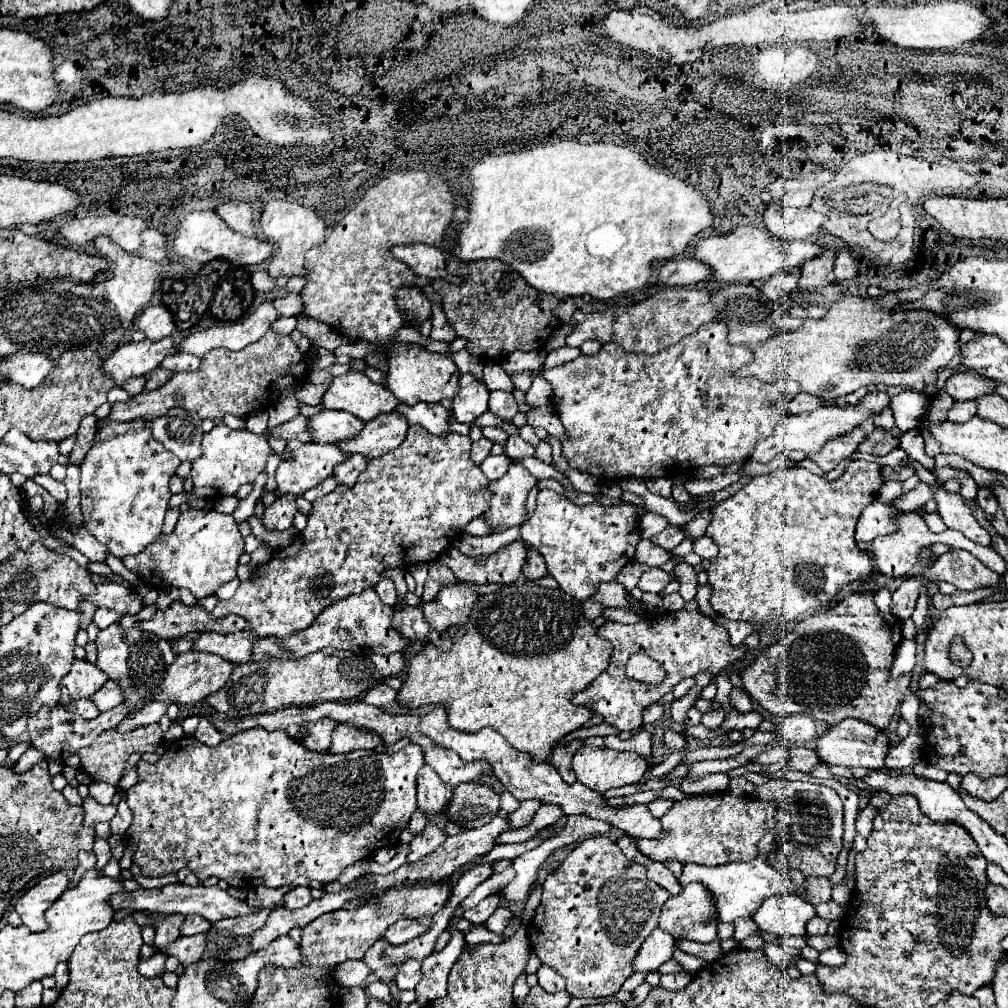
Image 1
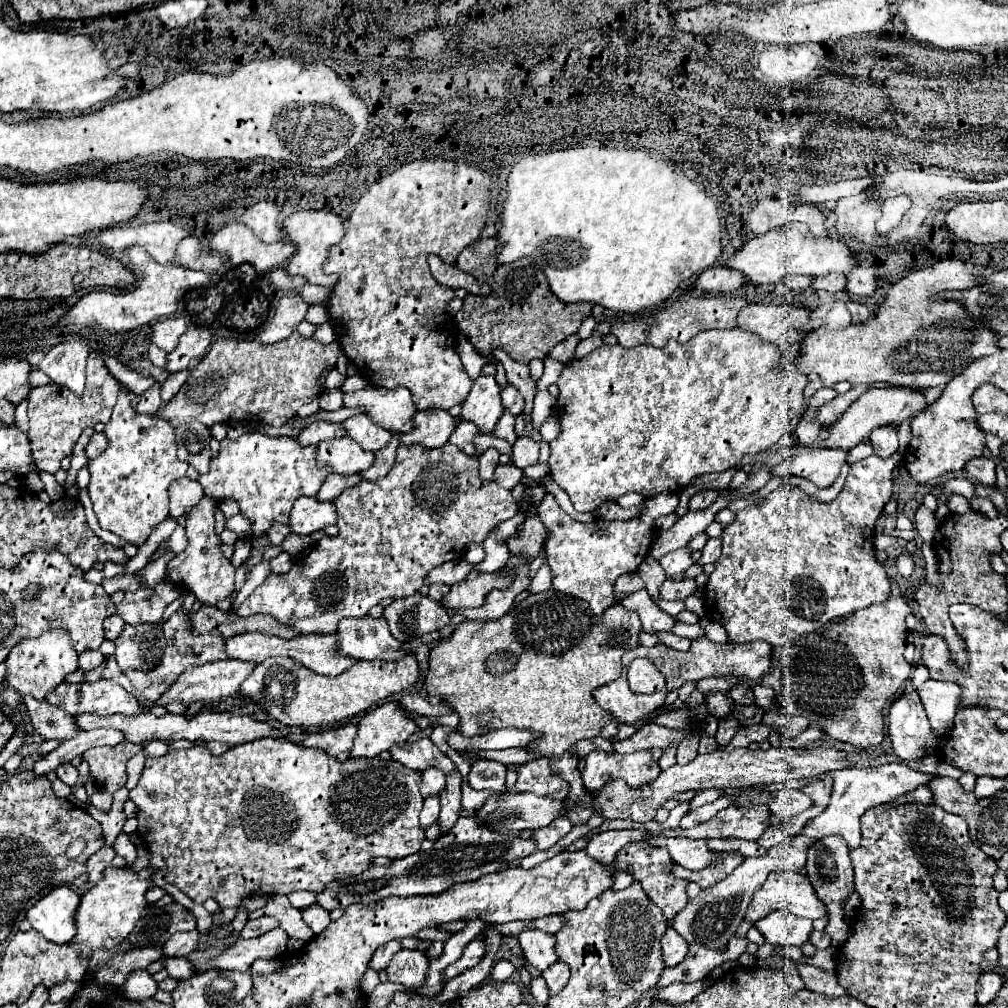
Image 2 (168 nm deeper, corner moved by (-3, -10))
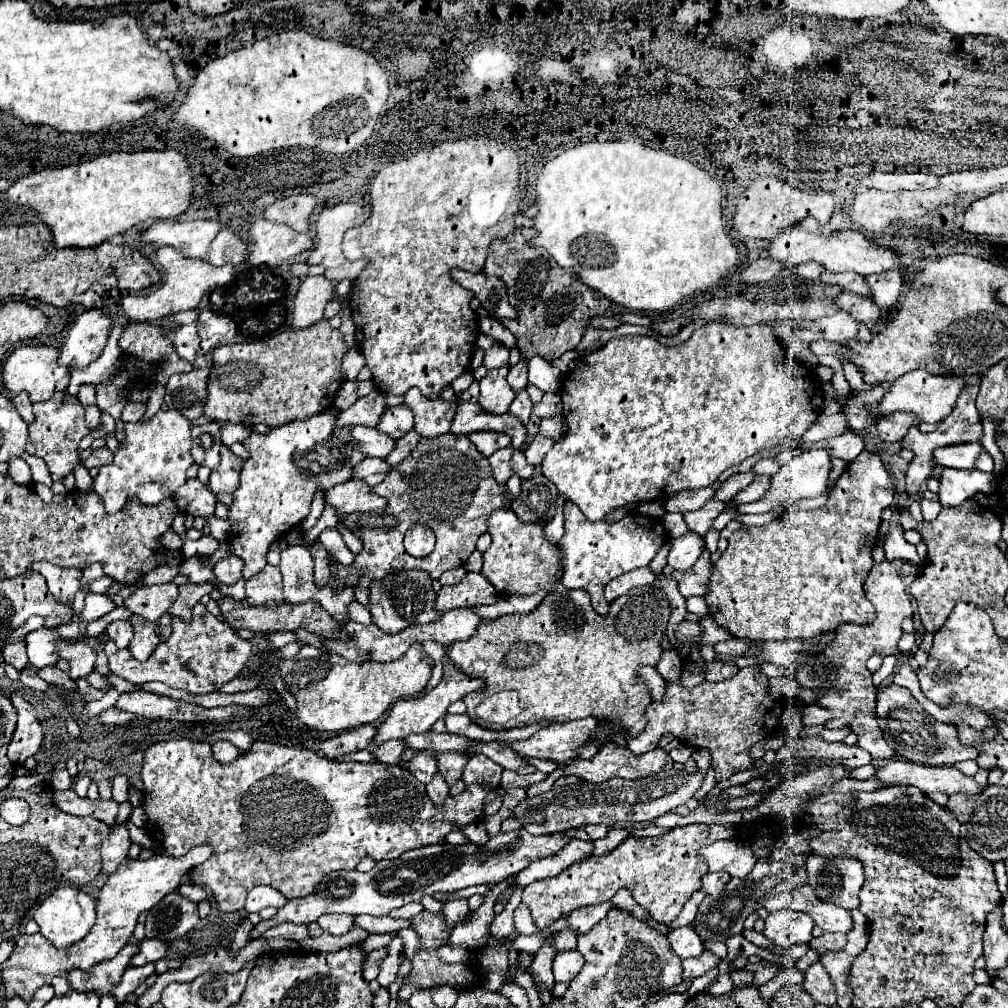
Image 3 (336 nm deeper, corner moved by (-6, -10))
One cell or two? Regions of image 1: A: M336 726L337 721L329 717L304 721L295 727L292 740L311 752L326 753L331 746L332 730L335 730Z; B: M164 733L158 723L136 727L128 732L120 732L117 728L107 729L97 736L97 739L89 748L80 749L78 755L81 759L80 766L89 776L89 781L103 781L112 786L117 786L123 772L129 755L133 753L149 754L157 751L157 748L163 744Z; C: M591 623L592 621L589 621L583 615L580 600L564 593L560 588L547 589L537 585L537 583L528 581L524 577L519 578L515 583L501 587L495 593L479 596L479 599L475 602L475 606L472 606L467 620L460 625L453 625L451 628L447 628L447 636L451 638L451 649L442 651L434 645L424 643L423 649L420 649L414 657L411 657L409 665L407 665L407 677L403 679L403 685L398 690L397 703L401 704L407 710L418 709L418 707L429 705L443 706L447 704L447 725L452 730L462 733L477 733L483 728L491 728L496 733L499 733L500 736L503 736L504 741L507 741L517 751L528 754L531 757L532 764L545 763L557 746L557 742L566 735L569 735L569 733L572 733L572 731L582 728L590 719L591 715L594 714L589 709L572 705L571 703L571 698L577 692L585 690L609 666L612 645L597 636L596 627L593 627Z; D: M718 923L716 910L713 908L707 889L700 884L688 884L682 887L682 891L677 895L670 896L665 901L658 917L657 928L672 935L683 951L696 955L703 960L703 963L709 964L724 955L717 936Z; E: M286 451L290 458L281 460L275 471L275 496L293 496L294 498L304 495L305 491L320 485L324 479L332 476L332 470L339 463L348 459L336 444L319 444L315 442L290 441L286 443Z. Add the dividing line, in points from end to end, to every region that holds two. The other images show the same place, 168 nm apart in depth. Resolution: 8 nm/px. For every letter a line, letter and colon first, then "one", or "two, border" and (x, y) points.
A: one
B: one
C: one
D: two, border (717, 939), (714, 938), (709, 942), (701, 942), (680, 938), (677, 941)
E: one

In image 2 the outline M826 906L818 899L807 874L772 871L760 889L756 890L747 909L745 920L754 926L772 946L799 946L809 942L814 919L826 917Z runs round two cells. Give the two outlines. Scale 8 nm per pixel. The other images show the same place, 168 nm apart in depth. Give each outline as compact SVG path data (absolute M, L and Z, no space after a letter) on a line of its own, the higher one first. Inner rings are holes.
M772 871L760 889L756 890L747 909L745 920L756 923L760 919L769 915L778 909L790 911L794 915L808 918L811 920L826 917L829 913L826 906L818 899L807 874L804 873L786 873L781 871Z
M778 909L763 919L756 921L754 926L772 946L799 946L809 942L813 931L811 919L800 917Z

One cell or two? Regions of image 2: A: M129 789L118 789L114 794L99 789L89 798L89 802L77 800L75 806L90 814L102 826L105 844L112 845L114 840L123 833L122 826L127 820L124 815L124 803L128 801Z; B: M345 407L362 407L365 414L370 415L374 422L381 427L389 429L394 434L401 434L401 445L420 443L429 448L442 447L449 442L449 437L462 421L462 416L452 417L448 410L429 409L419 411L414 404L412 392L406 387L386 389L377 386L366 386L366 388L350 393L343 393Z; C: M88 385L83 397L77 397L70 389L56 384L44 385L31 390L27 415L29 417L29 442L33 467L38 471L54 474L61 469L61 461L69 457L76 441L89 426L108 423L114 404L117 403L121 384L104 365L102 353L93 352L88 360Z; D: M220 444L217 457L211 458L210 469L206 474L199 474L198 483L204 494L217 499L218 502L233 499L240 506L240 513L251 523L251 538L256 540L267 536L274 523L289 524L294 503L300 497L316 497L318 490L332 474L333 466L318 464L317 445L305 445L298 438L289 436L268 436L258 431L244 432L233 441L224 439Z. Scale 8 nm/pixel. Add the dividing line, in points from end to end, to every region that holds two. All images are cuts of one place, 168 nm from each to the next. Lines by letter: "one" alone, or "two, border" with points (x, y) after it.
A: two, border (113, 794), (110, 805), (106, 809), (98, 808), (91, 801), (89, 802)
B: two, border (419, 411), (412, 418), (413, 428), (401, 434)
C: one
D: one

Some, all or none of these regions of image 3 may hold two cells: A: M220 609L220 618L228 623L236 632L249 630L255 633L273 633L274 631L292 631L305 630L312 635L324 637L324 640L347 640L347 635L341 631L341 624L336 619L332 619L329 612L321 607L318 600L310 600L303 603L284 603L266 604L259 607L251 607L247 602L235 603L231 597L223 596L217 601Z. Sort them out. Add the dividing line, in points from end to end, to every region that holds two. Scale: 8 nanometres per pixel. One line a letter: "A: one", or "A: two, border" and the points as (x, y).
A: one

